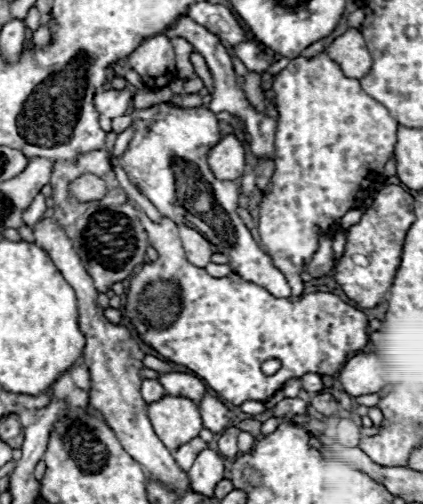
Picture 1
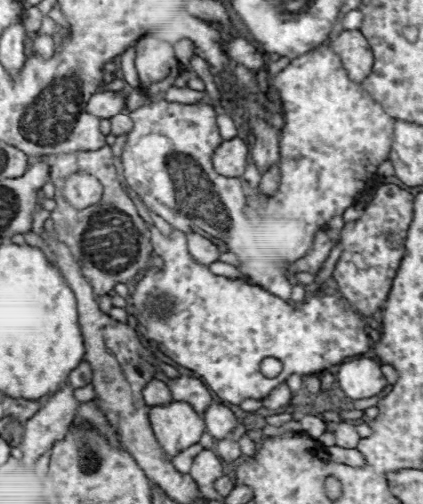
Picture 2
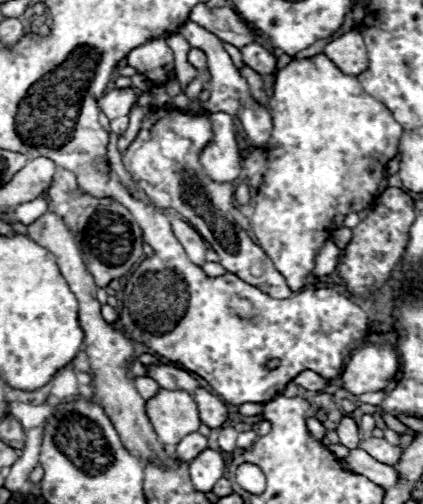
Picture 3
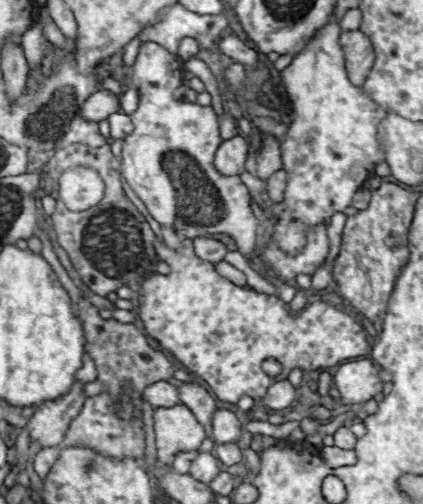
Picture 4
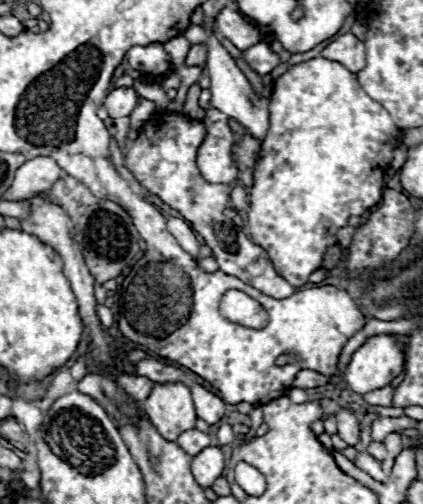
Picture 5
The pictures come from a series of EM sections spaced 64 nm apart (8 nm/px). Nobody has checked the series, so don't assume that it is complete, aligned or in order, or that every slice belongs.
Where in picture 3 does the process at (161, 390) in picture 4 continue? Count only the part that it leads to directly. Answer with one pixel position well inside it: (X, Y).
(147, 387)

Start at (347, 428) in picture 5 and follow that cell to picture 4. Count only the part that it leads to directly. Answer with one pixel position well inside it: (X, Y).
(344, 440)

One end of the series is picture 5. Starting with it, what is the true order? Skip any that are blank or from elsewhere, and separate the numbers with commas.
5, 3, 1, 2, 4

